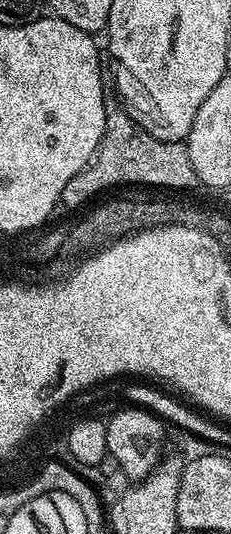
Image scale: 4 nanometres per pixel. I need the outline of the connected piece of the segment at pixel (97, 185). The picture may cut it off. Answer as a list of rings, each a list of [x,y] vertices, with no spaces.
[[[112,86],[105,87],[104,105],[106,106],[106,126],[102,134],[102,142],[97,146],[92,155],[92,161],[87,164],[70,182],[66,182],[66,190],[62,190],[60,199],[63,207],[80,208],[87,200],[95,198],[99,192],[107,188],[116,188],[119,184],[130,184],[126,186],[147,186],[149,189],[163,190],[192,190],[197,187],[198,181],[194,174],[194,162],[190,162],[188,145],[184,142],[162,142],[154,138],[139,123],[137,125],[128,117],[128,112],[116,101],[116,92]]]

